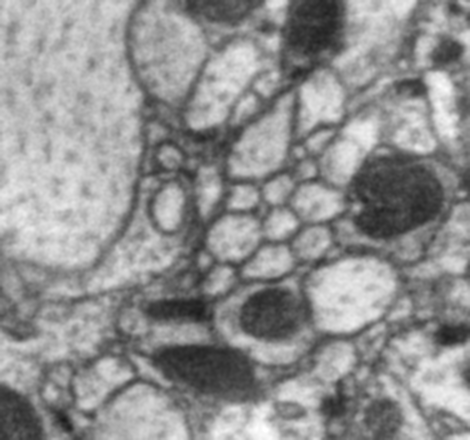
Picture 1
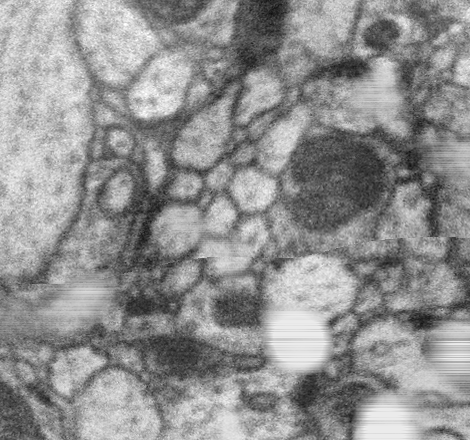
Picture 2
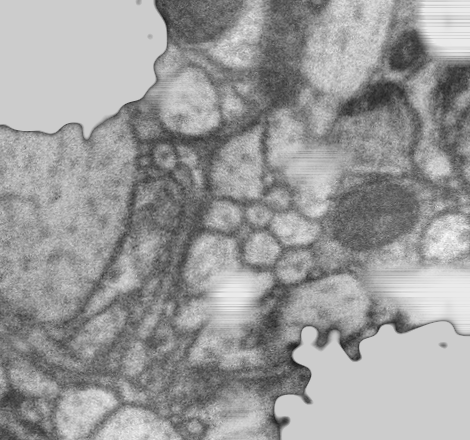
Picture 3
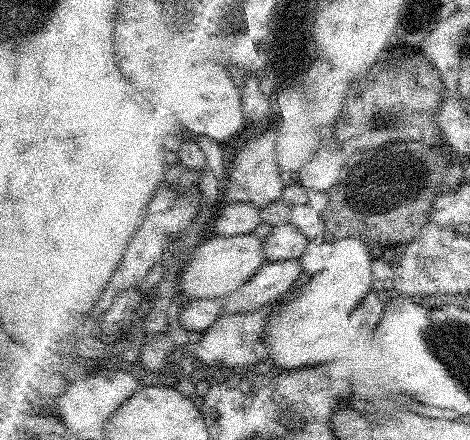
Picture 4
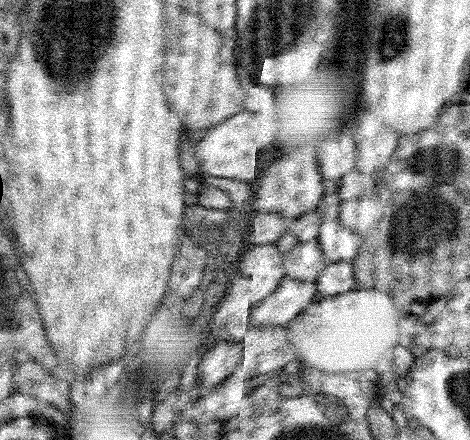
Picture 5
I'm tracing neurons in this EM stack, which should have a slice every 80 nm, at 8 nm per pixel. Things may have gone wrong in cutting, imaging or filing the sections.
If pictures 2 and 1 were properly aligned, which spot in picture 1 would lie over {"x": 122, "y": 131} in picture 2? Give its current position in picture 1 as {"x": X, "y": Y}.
{"x": 174, "y": 145}

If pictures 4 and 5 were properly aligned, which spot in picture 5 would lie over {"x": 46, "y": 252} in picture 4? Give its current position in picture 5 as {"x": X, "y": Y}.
{"x": 93, "y": 259}

